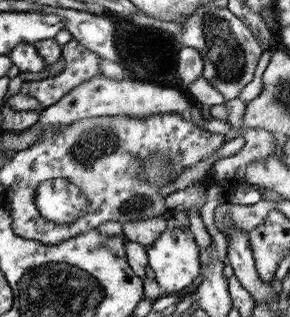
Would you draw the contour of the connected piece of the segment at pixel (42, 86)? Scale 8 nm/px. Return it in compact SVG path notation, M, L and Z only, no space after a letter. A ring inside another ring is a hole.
M73 38L61 49L66 61L62 71L37 81L24 81L21 85L20 92L36 98L44 109L58 103L64 95L88 79L102 75L98 67L102 57L88 50L79 40Z

